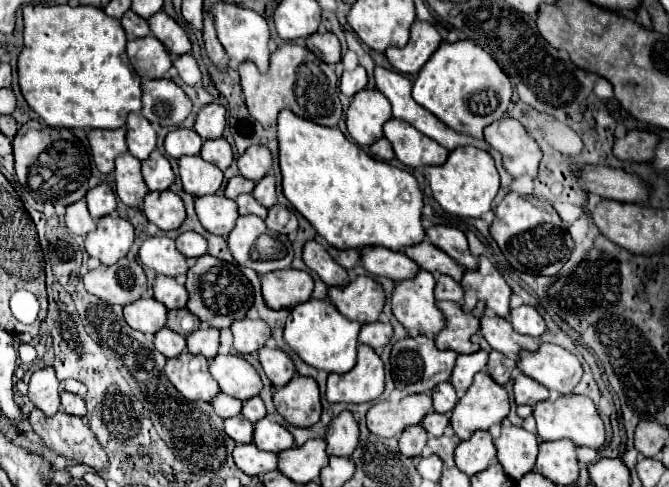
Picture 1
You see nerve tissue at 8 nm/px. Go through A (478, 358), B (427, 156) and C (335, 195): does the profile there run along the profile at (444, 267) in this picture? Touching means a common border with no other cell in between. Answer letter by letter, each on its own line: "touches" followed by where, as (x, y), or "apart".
A: apart
B: apart
C: touches (413, 244)

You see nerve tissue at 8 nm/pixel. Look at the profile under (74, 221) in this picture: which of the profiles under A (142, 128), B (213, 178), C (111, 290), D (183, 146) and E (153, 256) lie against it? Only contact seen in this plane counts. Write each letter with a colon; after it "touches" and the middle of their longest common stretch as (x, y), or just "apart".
A: apart
B: apart
C: apart
D: apart
E: apart

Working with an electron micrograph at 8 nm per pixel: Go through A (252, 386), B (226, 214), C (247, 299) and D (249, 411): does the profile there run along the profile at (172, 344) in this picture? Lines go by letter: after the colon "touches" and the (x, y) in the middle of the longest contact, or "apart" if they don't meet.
A: apart
B: apart
C: apart
D: apart

